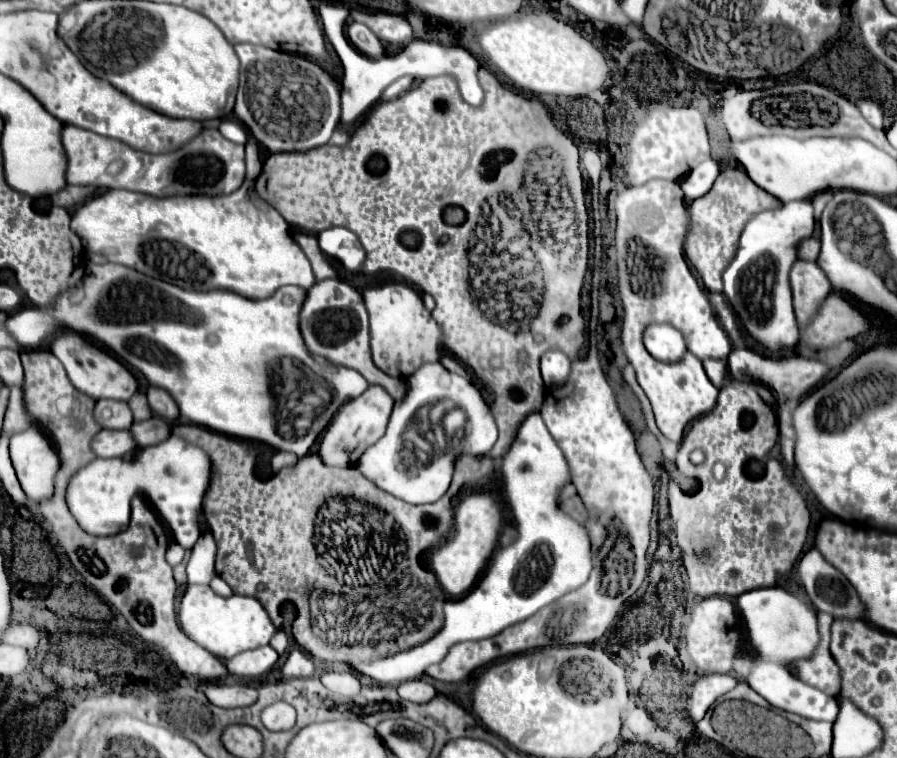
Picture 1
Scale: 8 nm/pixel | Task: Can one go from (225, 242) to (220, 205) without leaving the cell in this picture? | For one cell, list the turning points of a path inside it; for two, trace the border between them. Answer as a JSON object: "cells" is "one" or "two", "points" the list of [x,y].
{"cells":"one","points":[[218,232]]}

